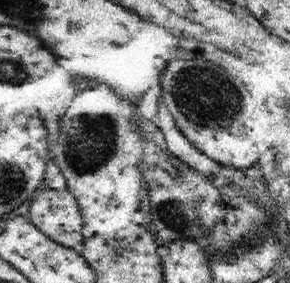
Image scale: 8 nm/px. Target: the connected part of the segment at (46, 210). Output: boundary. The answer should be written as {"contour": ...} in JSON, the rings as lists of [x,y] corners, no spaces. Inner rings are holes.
{"contour":[[[68,188],[42,189],[31,203],[28,217],[49,239],[68,248],[81,249],[89,235],[76,197]]]}

